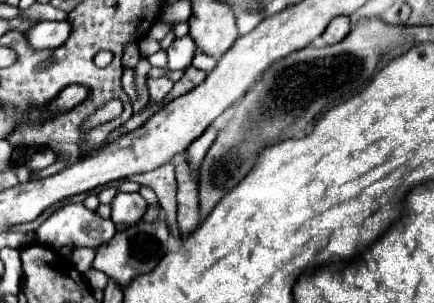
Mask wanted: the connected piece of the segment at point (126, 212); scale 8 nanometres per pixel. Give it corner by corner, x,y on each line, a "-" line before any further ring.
118,192
116,198
112,200
110,208
112,208
114,224
136,224
144,216
148,204
140,194

